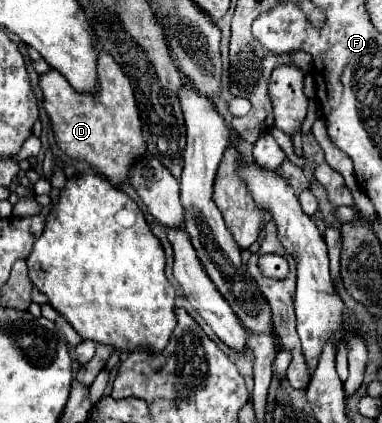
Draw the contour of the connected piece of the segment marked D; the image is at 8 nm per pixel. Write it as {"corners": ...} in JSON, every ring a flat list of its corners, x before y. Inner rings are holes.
{"corners":[[97,50,97,92,95,94,85,94,85,92,77,92,61,72,57,70,49,70,45,74,39,76,39,88,45,96,45,112,53,124,53,134,57,140,57,146,71,156,73,160,83,160,87,162,93,170,97,170,99,174,105,174,107,180,111,184,121,184,127,180,129,174,129,166,133,164,133,160,137,160,143,152,145,152,145,140,141,136,141,122,139,122,139,114,135,112,135,98,133,98,133,88,129,78,121,72,121,68,115,64,115,60]]}

